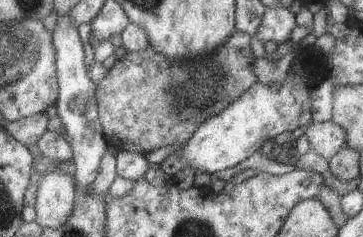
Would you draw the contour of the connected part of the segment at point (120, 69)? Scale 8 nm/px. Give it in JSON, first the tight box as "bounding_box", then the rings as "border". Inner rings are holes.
{"bounding_box":[96,31,255,155],"border":[[[235,31],[230,40],[210,54],[188,56],[180,62],[168,62],[162,54],[150,47],[142,51],[130,51],[121,60],[116,60],[102,80],[96,83],[97,110],[108,149],[115,152],[129,151],[146,155],[165,146],[184,144],[206,118],[224,110],[230,102],[255,82],[252,72],[254,57],[250,37],[246,32]]]}

